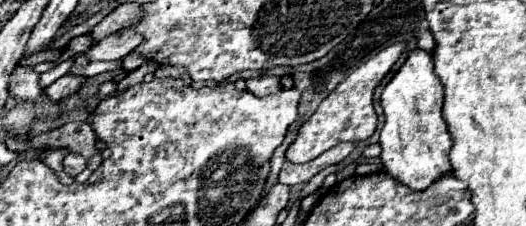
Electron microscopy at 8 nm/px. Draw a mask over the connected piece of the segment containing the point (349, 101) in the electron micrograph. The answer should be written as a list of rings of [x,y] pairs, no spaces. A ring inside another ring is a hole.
[[[395,42],[391,46],[387,46],[385,50],[381,50],[377,56],[373,56],[371,60],[367,60],[365,64],[357,66],[347,80],[343,80],[315,110],[315,114],[299,128],[295,142],[287,148],[287,160],[301,164],[301,162],[309,162],[313,158],[317,158],[319,154],[323,154],[325,150],[333,148],[335,144],[347,140],[347,142],[359,142],[359,140],[367,140],[375,128],[377,128],[377,114],[373,108],[373,94],[375,88],[379,86],[379,82],[385,78],[385,74],[391,70],[391,66],[399,60],[401,52],[405,48],[405,42]]]

